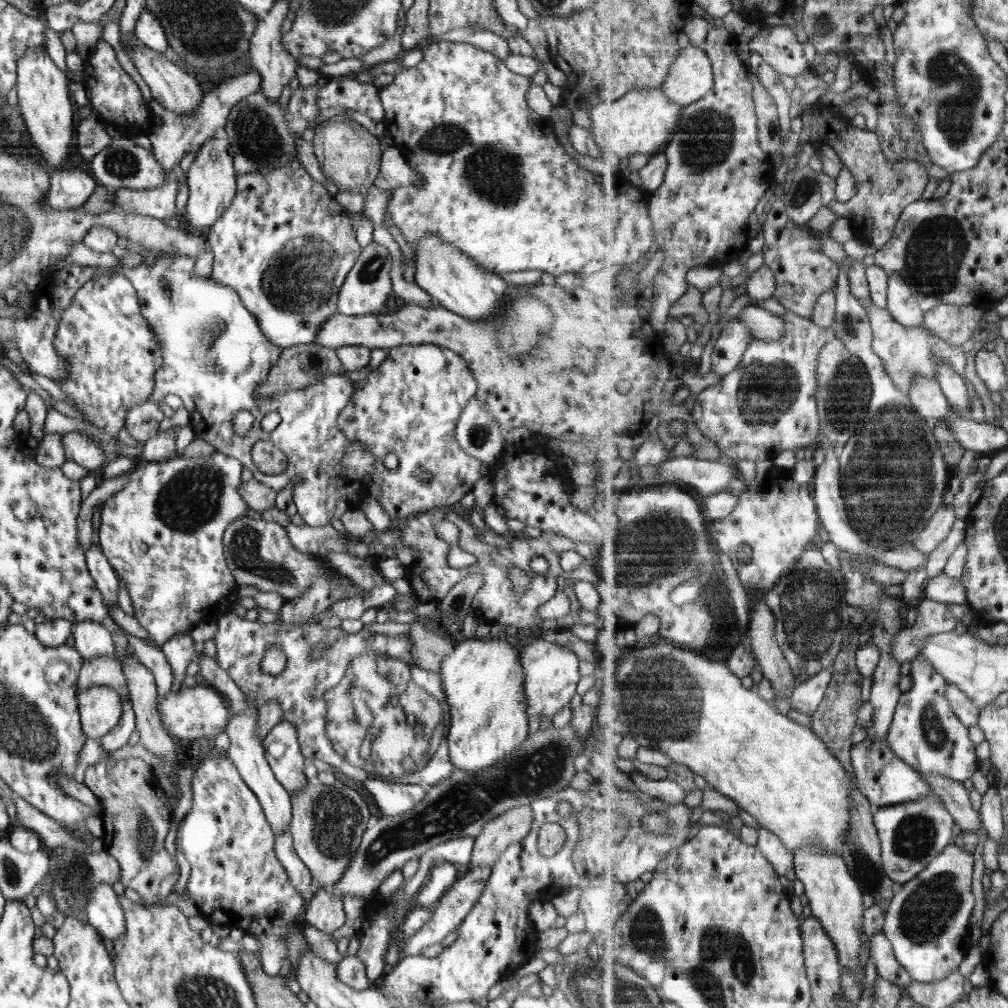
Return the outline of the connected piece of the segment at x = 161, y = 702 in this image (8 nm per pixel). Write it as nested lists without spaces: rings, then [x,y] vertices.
[[[200,683],[194,688],[186,688],[179,692],[168,692],[165,696],[158,696],[155,702],[161,722],[171,736],[185,739],[187,742],[195,739],[207,738],[212,741],[218,734],[225,732],[231,720],[231,712],[226,700],[214,689]]]

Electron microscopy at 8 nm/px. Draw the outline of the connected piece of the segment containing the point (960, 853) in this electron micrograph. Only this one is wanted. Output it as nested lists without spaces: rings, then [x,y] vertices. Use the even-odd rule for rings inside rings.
[[[958,843],[950,845],[928,869],[895,896],[887,911],[885,933],[892,939],[898,958],[922,982],[936,982],[957,972],[972,948],[970,926],[978,898],[974,894],[976,856]]]

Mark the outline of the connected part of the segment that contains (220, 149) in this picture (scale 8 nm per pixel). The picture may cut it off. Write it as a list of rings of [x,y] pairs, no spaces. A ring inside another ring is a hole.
[[[226,138],[208,139],[196,152],[196,158],[190,166],[187,176],[189,198],[186,204],[188,214],[183,218],[195,233],[206,233],[220,216],[230,207],[236,194],[237,175],[234,168],[232,145]]]

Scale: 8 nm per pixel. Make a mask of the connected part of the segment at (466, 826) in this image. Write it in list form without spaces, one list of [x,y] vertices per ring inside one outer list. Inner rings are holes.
[[[549,722],[534,734],[528,734],[510,758],[502,758],[491,769],[468,773],[454,768],[450,777],[430,787],[425,797],[412,808],[392,818],[382,818],[367,828],[356,854],[350,858],[348,870],[331,891],[340,898],[351,895],[368,899],[383,880],[394,870],[402,870],[408,860],[420,859],[434,846],[454,838],[476,838],[488,822],[511,808],[530,805],[534,799],[548,798],[570,787],[577,772],[574,759],[579,754],[586,754],[590,742],[590,734],[579,736],[571,723],[556,728]]]

